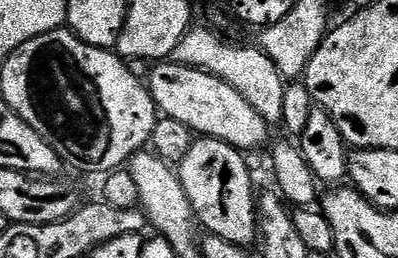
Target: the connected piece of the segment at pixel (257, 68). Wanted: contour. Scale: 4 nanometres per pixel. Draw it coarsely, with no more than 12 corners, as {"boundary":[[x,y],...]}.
{"boundary":[[192,26],[173,59],[281,125],[287,81],[261,47]]}

